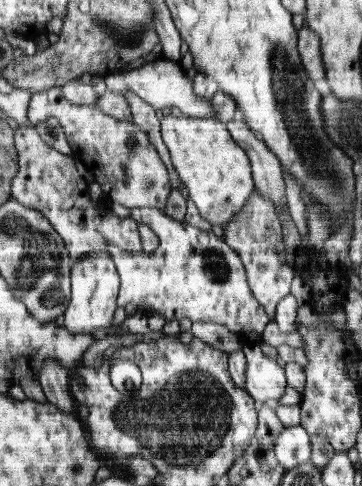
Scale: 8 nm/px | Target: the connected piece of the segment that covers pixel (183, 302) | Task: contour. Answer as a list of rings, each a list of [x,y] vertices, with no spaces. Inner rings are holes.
[[[156,207],[131,209],[131,217],[144,223],[158,237],[159,247],[153,253],[132,253],[107,243],[117,272],[121,275],[121,291],[117,307],[134,303],[149,315],[157,312],[169,320],[191,319],[192,322],[213,322],[227,327],[232,333],[257,331],[269,323],[267,313],[255,299],[246,275],[245,264],[233,247],[223,243],[212,231],[201,231],[175,220]]]

